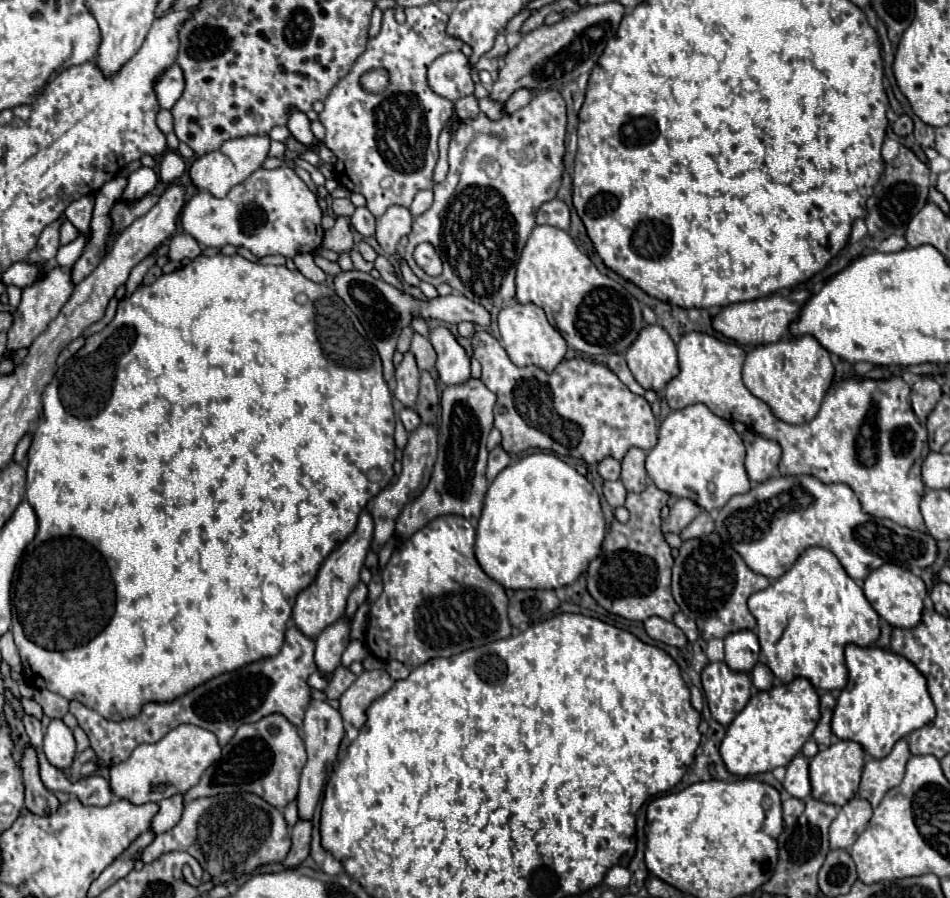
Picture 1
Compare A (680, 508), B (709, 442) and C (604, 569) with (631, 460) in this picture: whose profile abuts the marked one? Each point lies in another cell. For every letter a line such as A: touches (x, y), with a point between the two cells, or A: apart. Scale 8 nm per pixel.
A: apart
B: touches (645, 468)
C: touches (638, 492)

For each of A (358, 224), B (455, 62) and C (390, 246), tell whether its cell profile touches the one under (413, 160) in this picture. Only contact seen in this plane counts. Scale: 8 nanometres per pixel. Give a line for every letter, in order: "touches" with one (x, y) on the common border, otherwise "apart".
A: touches (370, 211)
B: touches (426, 76)
C: touches (391, 206)

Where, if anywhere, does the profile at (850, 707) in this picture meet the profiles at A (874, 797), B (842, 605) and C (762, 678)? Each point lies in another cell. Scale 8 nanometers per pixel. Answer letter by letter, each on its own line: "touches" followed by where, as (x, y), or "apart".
A: touches (889, 752)
B: touches (845, 662)
C: apart

